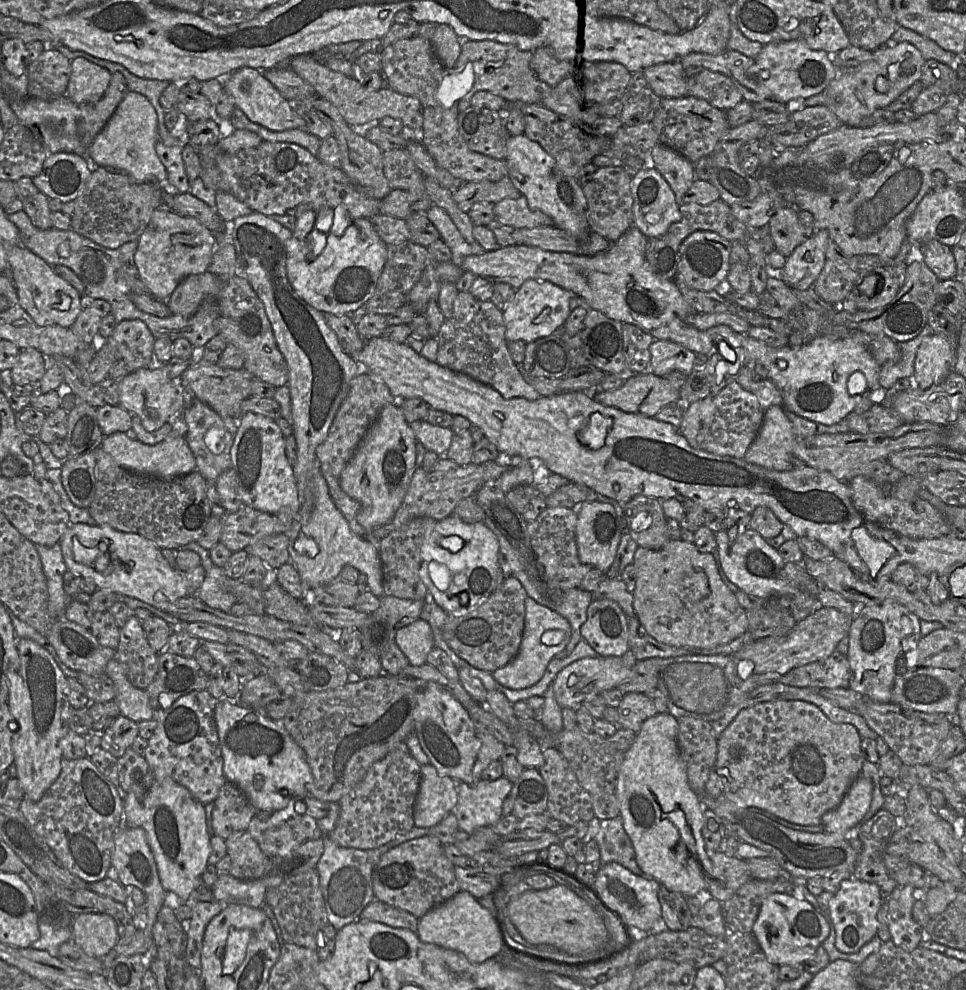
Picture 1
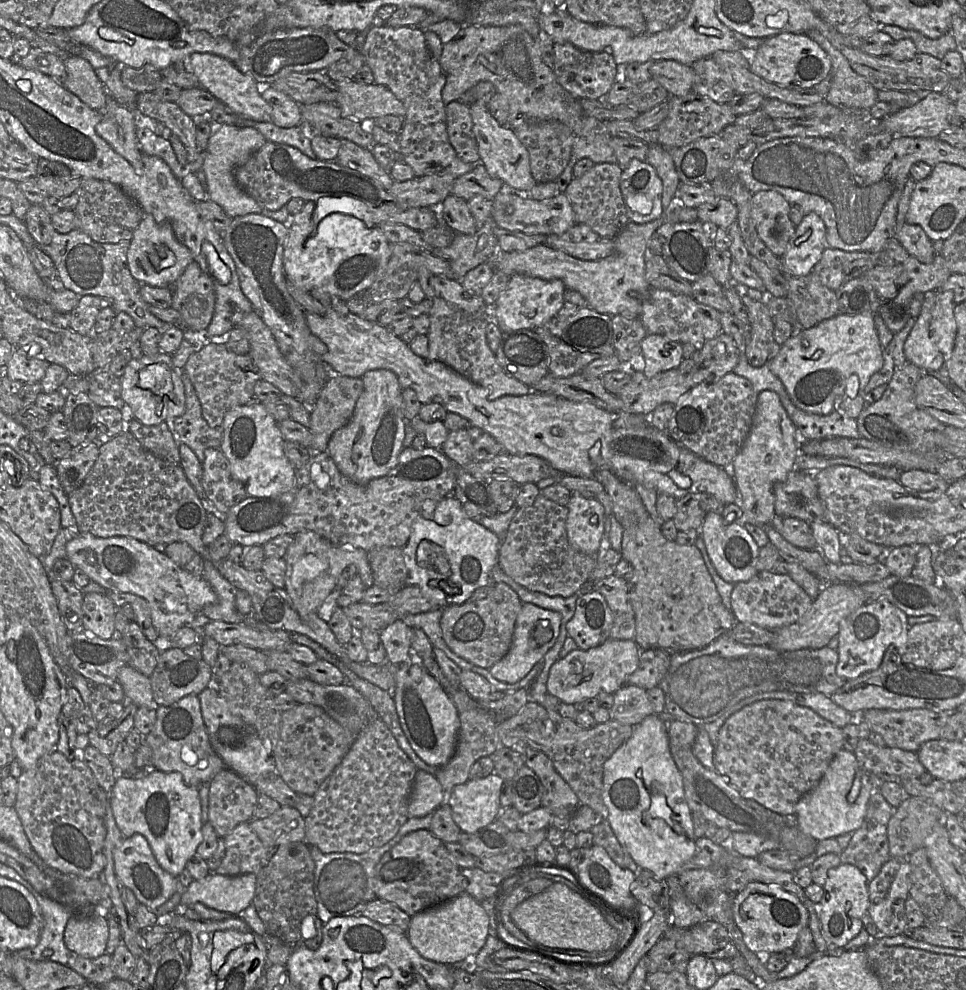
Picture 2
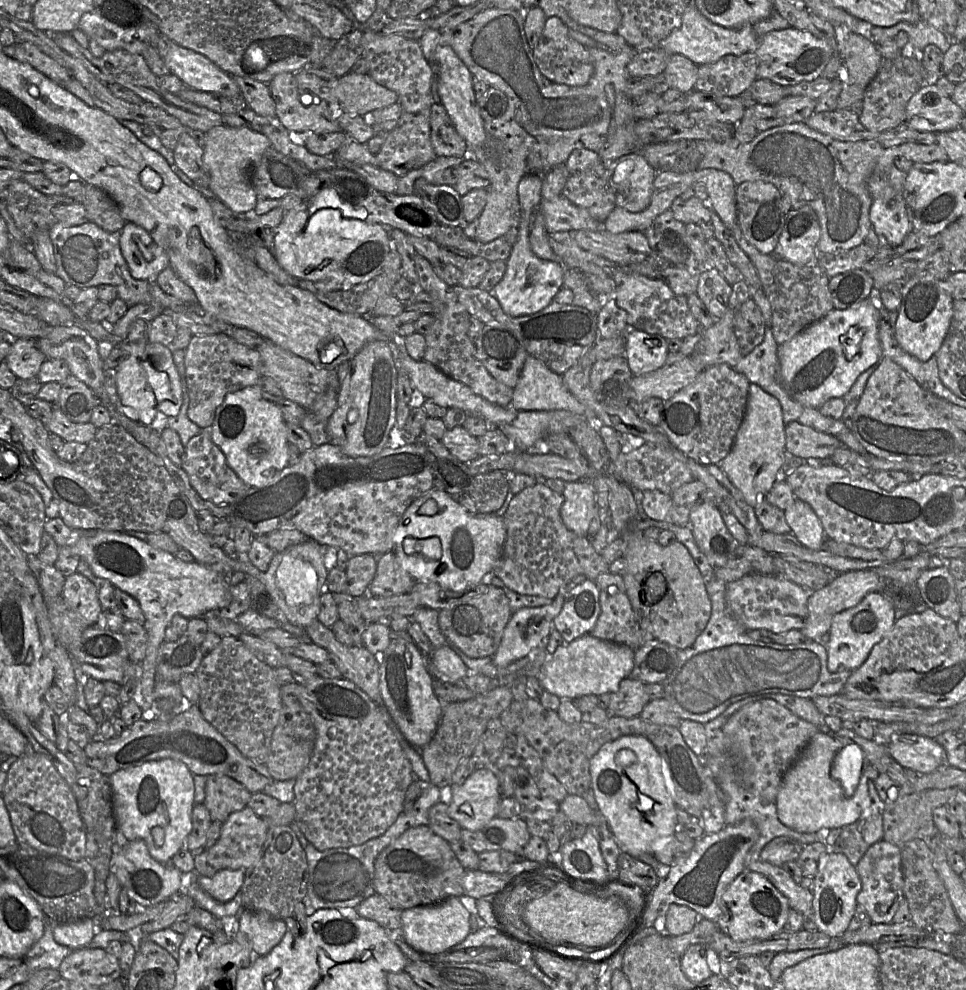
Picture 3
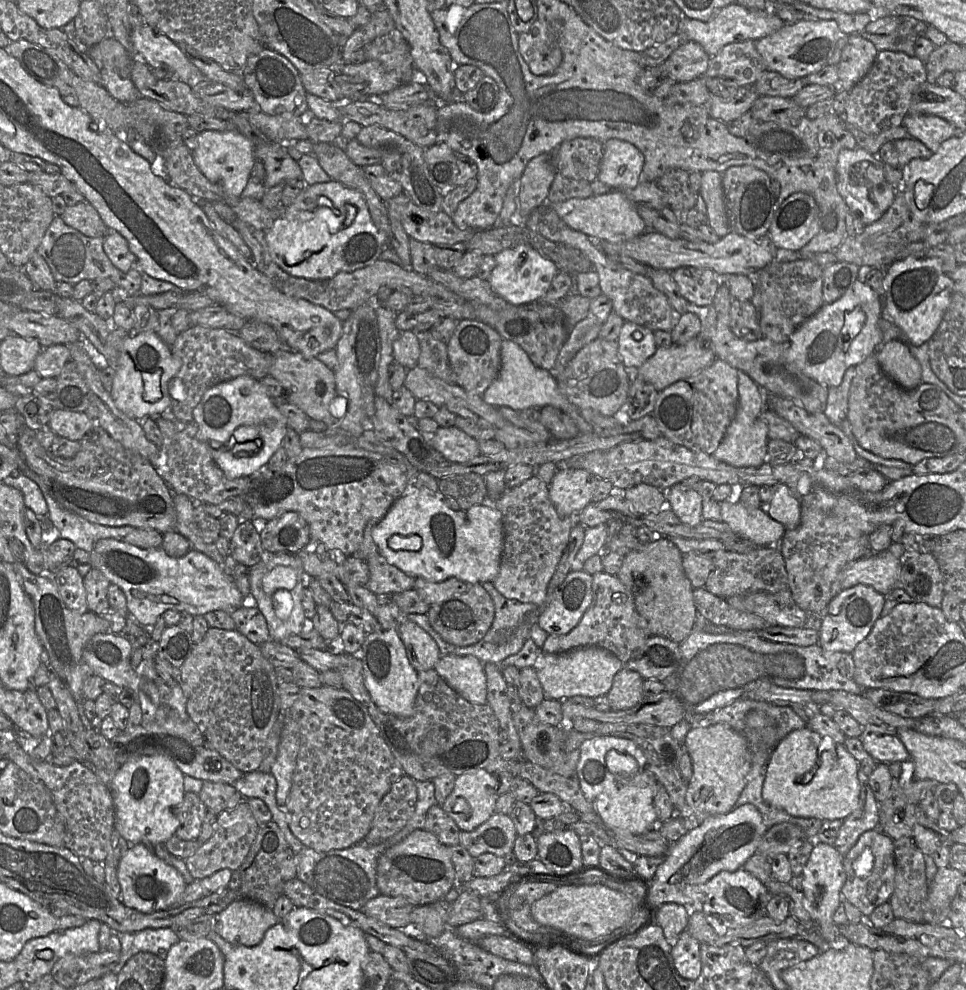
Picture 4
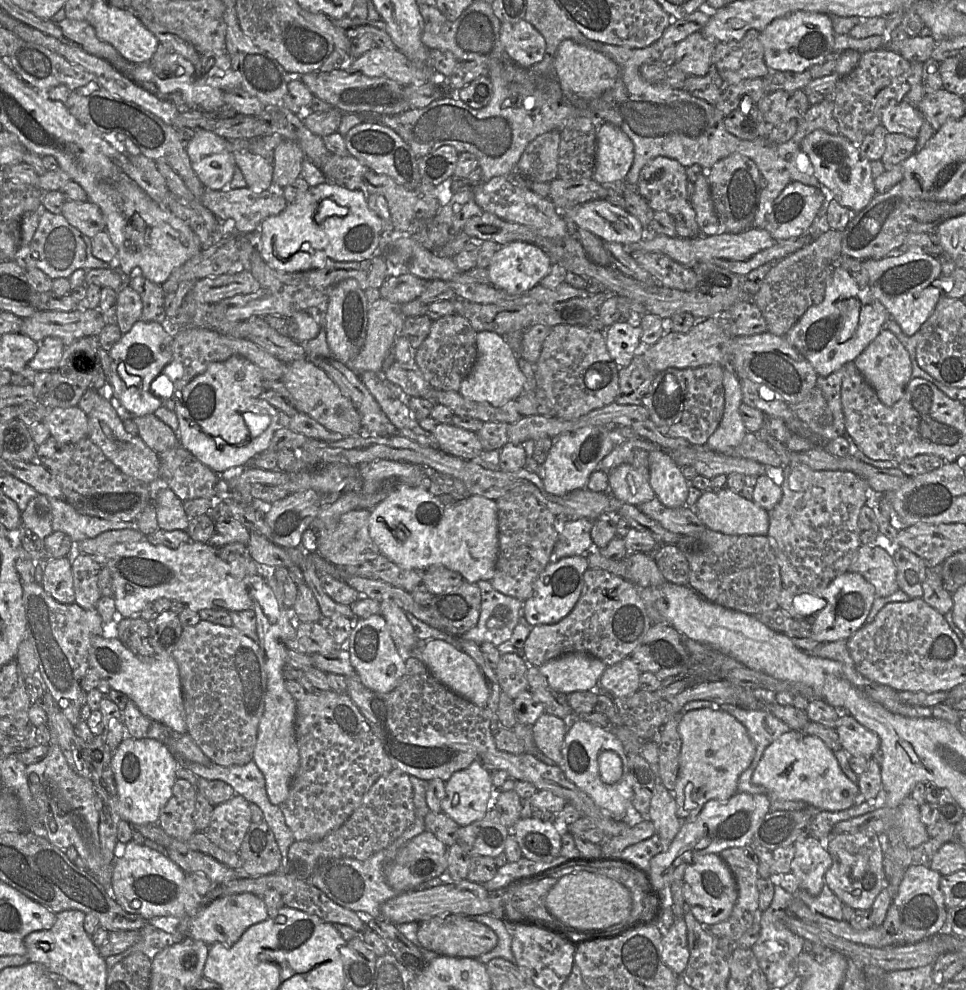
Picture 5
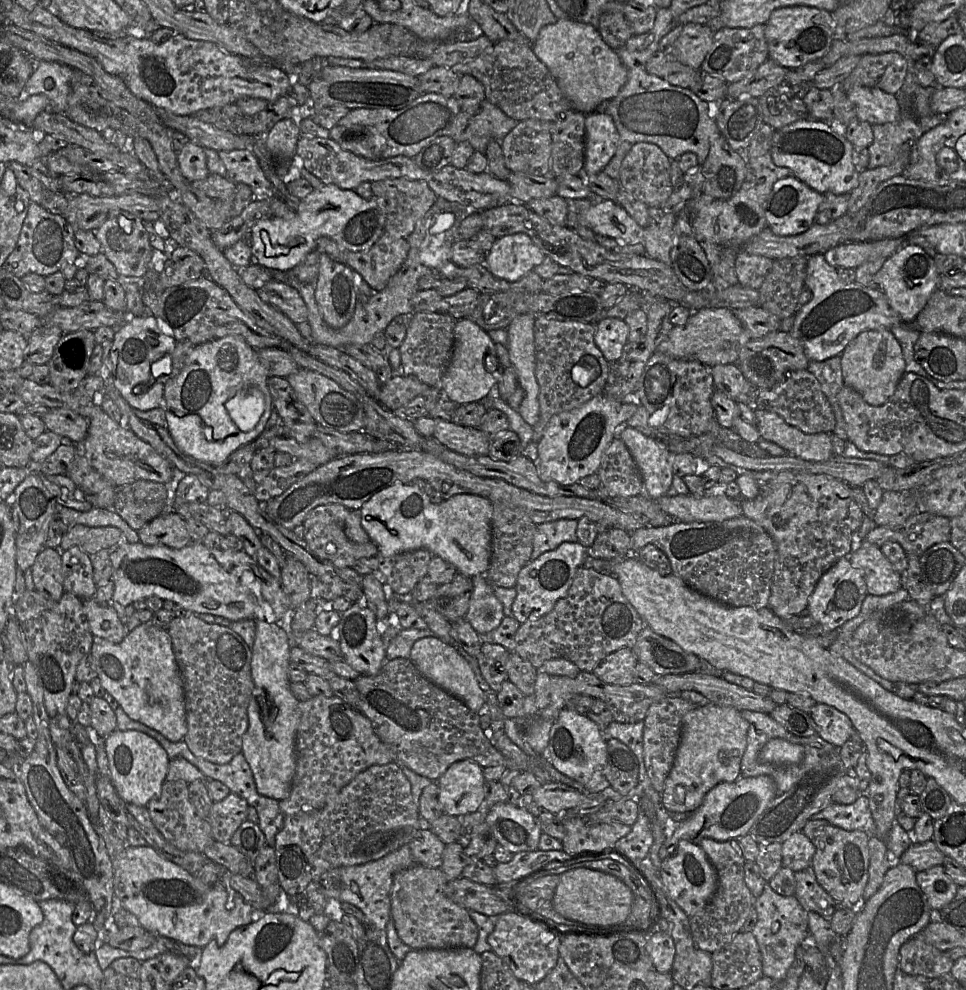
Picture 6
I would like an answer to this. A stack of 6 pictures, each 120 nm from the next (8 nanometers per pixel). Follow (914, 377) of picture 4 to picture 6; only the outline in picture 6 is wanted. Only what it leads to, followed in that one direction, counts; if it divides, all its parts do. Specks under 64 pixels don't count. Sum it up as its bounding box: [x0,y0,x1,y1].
[840,329,905,406]

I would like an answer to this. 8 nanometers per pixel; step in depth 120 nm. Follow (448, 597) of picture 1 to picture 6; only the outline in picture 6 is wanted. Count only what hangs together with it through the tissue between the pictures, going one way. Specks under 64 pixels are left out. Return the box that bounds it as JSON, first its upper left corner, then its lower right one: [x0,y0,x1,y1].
[359,483,493,578]

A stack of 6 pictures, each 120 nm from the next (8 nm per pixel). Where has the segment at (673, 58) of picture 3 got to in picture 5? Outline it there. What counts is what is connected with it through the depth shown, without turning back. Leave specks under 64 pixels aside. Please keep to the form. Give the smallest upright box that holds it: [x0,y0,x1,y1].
[675,31,715,77]

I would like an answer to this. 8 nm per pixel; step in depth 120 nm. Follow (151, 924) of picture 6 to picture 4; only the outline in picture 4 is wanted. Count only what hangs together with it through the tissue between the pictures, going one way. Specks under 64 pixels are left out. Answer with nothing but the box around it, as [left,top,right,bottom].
[117,843,278,947]

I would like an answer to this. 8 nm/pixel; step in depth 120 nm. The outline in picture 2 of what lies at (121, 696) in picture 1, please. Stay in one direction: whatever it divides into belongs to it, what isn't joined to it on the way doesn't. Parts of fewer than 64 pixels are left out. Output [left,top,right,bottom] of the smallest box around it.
[117,665,159,710]

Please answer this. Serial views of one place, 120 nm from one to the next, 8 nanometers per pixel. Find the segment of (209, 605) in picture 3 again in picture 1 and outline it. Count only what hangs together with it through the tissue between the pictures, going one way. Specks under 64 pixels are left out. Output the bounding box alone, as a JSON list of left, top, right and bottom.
[59,524,195,613]

